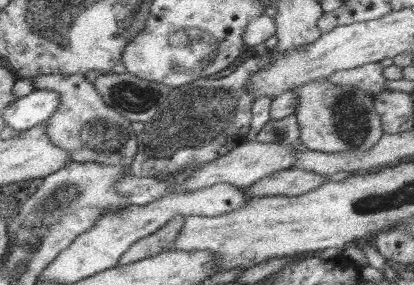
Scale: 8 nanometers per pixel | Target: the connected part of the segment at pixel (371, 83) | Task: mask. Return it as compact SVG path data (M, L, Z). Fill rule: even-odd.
M368 63L355 69L339 70L330 75L328 80L333 85L356 85L371 97L386 90L384 82L387 78L382 74L381 63Z

